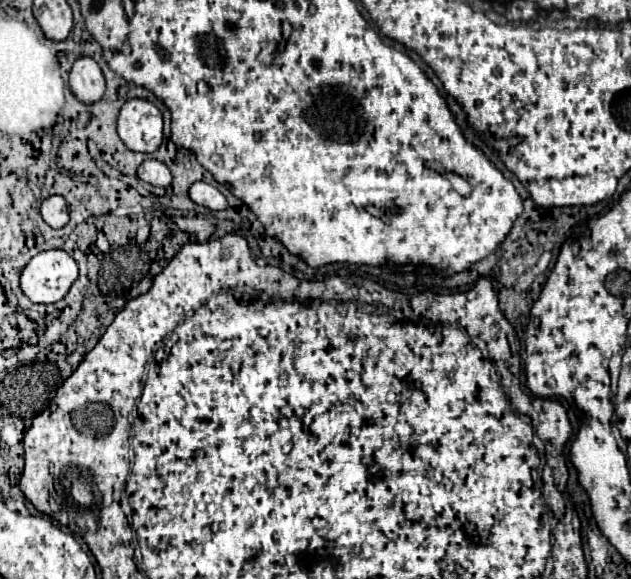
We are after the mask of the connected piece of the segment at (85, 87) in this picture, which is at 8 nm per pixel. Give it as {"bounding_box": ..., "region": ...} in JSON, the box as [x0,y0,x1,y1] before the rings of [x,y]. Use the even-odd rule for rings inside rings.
{"bounding_box":[70,58,106,104],"region":[[[78,58],[70,70],[70,90],[82,104],[94,104],[102,98],[106,82],[100,66],[92,58]]]}

